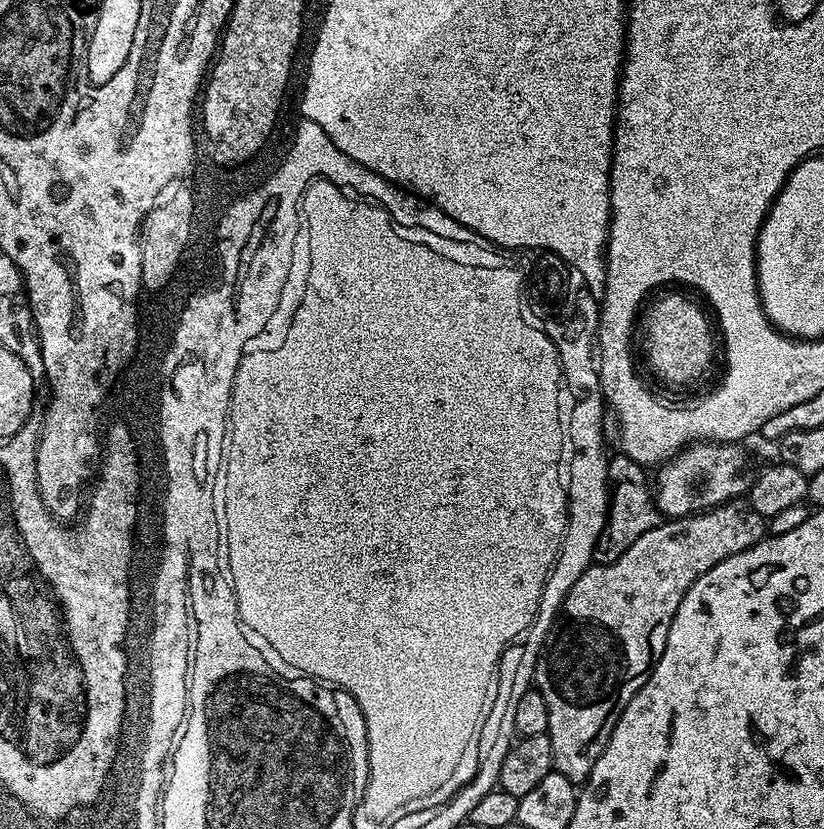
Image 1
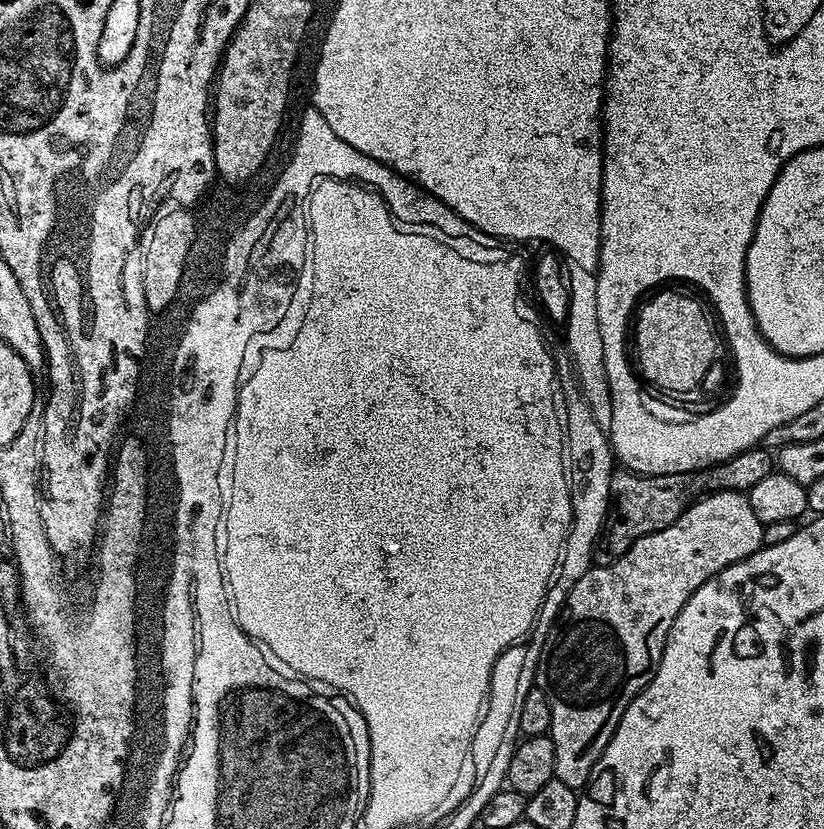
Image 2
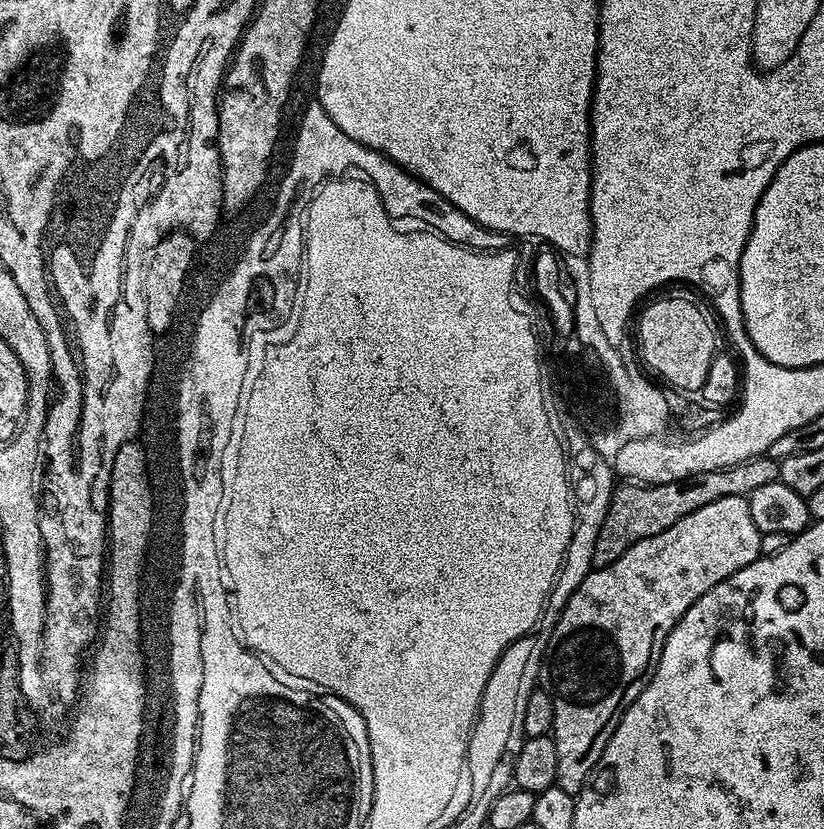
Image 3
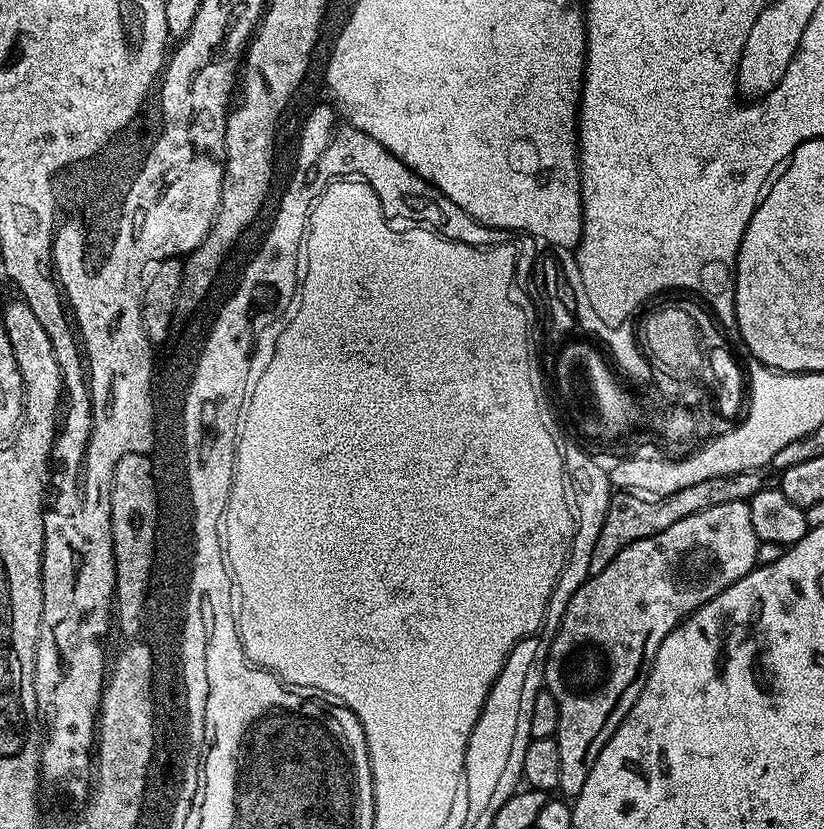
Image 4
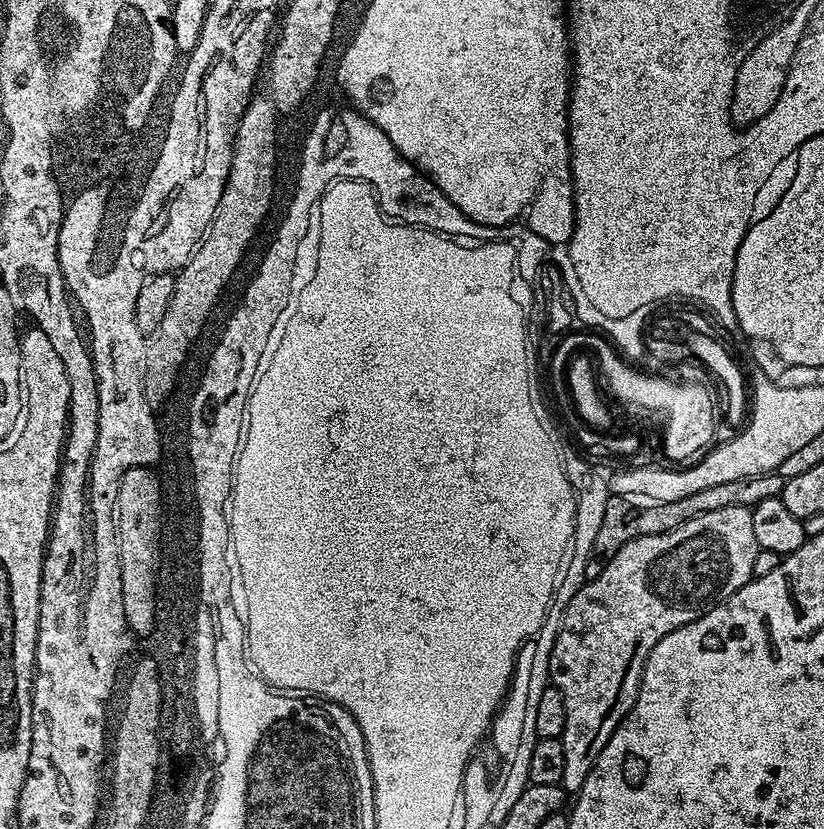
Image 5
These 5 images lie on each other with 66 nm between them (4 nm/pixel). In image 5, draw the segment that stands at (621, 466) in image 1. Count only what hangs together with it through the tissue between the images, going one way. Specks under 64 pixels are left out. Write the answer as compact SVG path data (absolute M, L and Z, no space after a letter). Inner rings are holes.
M777 474L766 476L744 476L734 482L721 482L719 486L709 486L698 494L689 494L678 502L666 502L665 504L645 503L637 506L629 497L609 495L606 502L606 510L602 514L602 526L598 526L598 534L592 543L591 559L585 567L585 581L593 580L610 558L626 546L634 538L653 536L659 532L669 532L694 517L702 514L710 514L710 510L723 510L726 506L742 506L751 508L752 505L762 502L766 498L774 498L780 495L784 488L785 479Z

